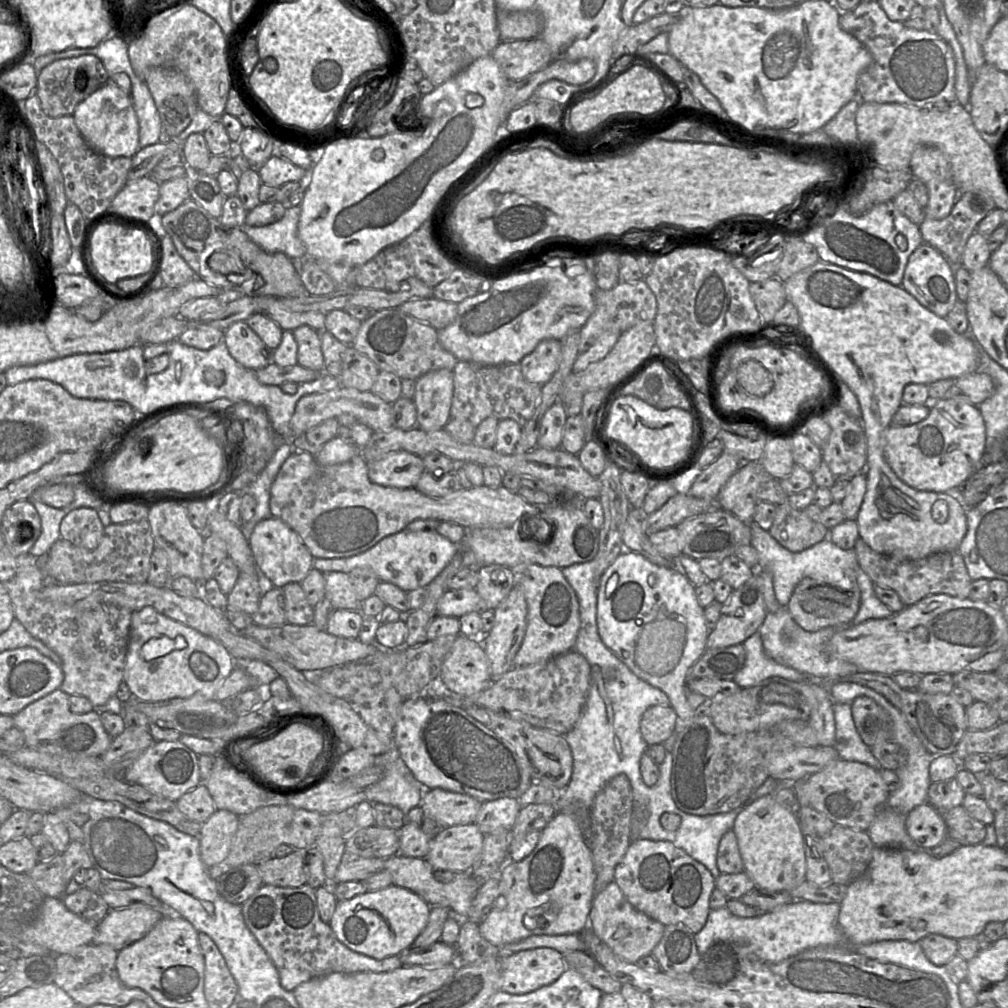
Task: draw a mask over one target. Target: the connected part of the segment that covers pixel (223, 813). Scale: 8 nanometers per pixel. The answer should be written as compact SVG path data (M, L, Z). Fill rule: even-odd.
M217 810L202 823L200 857L208 868L222 862L229 854L238 827L239 816L228 810Z

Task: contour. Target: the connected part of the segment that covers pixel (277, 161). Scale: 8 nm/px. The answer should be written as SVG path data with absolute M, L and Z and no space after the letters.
M272 155L256 169L262 183L275 187L280 187L290 181L305 181L308 177L308 170L285 160L279 155Z

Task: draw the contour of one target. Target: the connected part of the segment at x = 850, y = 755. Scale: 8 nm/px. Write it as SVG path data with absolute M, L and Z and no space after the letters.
M833 704L835 721L834 748L839 759L866 764L880 771L881 766L858 734L851 713L851 704Z

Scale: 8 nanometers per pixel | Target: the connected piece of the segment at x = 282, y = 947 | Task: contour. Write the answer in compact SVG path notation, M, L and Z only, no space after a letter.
M263 884L241 904L241 910L246 926L275 965L280 984L286 991L330 973L389 972L403 966L400 956L378 960L341 943L330 925L321 920L315 889L307 884L299 887Z

